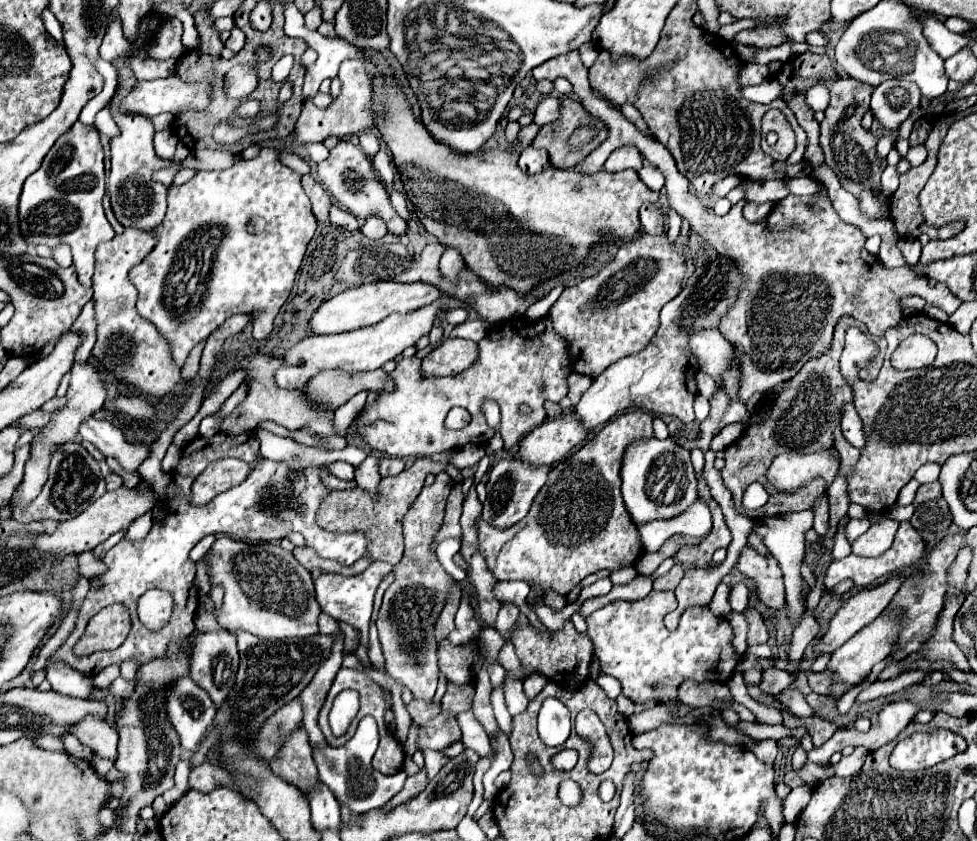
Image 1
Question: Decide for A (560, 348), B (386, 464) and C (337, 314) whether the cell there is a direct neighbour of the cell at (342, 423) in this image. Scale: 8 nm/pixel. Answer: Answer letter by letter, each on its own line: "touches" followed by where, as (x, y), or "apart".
A: touches (357, 417)
B: apart
C: apart

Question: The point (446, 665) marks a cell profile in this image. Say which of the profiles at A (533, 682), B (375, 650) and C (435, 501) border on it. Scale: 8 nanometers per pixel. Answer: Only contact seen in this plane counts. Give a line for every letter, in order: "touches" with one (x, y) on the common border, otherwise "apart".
A: apart
B: apart
C: touches (437, 655)

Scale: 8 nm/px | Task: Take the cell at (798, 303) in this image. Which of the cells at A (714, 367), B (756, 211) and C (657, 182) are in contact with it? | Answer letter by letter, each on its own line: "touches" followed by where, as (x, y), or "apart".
A: touches (728, 340)
B: touches (748, 219)
C: touches (659, 171)

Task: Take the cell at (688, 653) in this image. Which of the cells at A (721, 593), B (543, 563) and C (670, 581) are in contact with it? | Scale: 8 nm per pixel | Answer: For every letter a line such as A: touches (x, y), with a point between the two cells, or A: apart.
A: touches (714, 614)
B: apart
C: touches (662, 591)

